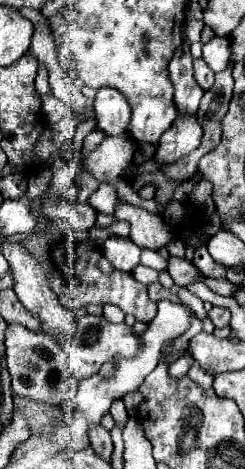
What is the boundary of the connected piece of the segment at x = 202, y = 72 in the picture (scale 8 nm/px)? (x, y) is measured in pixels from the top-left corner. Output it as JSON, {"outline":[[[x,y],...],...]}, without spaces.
{"outline":[[[197,58],[195,62],[193,62],[193,68],[195,68],[195,80],[197,80],[197,84],[207,92],[211,86],[213,86],[213,70],[203,62],[203,58]]]}

